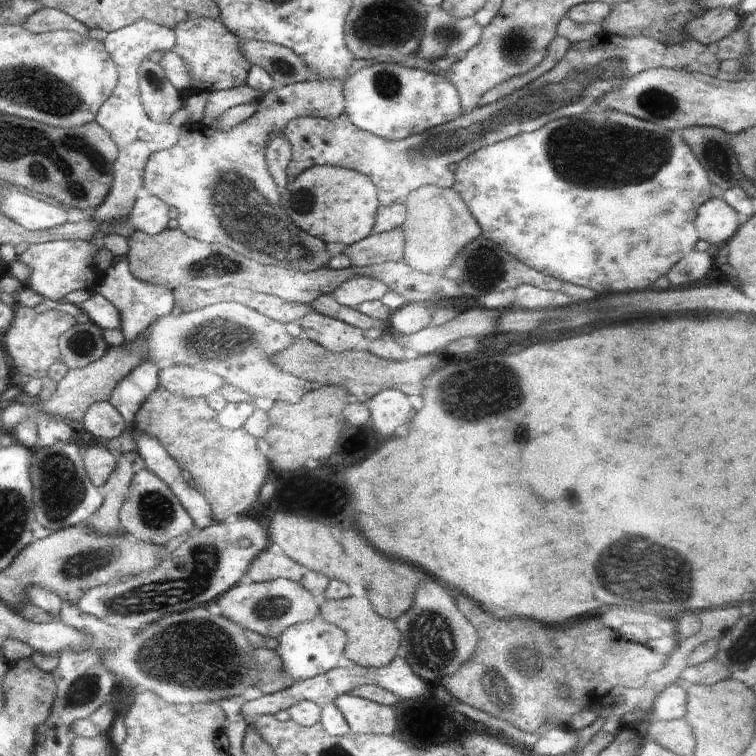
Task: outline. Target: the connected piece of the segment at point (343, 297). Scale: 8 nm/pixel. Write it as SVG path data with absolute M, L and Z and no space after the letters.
M358 276L358 278L352 278L348 282L344 282L336 292L334 292L334 298L344 304L344 306L352 306L356 308L358 304L362 302L368 302L372 300L380 300L384 294L388 292L386 284L384 282L378 282L374 278L366 278L366 276Z

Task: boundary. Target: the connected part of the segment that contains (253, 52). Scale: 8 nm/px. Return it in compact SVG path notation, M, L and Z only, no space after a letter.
M242 41L241 51L252 65L264 69L276 86L284 86L319 78L308 65L288 47L271 42Z

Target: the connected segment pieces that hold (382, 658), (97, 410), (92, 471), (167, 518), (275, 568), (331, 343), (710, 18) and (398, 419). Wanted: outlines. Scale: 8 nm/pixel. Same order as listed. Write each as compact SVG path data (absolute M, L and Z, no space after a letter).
M342 598L342 600L324 600L319 606L321 617L329 623L344 629L347 636L345 663L367 667L386 666L400 646L400 632L396 624L388 618L380 618L366 598Z
M109 401L92 404L83 416L82 423L90 434L104 440L118 438L128 428L122 415Z
M91 446L82 454L82 457L88 478L98 488L106 484L112 471L121 463L117 453L102 446Z
M146 469L136 470L129 486L129 495L119 510L122 526L128 536L136 536L142 542L164 546L170 540L188 537L190 528L194 528L192 518L186 514L182 504L170 492L170 488L152 472Z
M262 550L262 554L255 556L254 562L251 562L251 564L248 576L256 583L264 582L264 580L274 580L274 578L286 578L300 583L300 578L306 572L300 564L292 562L290 558L276 556L268 550Z
M318 312L306 313L306 316L301 318L298 324L310 336L310 340L318 342L320 346L324 346L330 352L352 350L364 336L359 328L344 324L334 318L320 316Z
M710 10L690 22L690 36L702 44L714 44L738 26L738 16L732 10Z
M382 390L370 402L372 426L380 436L390 436L398 426L404 424L410 412L408 398L398 390Z

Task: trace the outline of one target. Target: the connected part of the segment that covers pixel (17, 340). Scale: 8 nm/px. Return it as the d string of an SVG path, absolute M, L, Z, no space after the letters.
M16 304L13 307L13 314L14 322L4 334L4 344L7 346L8 354L11 354L14 366L18 368L18 372L32 376L32 380L50 375L54 370L52 365L61 362L58 348L60 335L72 328L80 319L55 308L36 313L30 307Z

